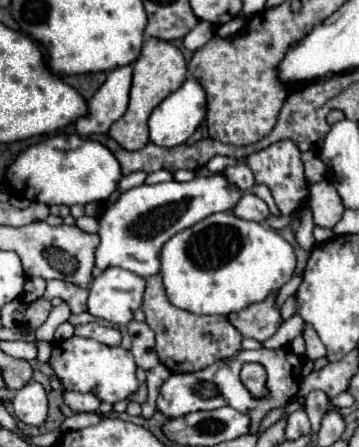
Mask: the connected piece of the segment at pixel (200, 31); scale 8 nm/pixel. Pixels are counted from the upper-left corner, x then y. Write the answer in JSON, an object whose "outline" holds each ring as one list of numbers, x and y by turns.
{"outline":[[199,22,187,36,185,36,185,48,189,50,197,50,199,46,203,46,207,40,211,40,215,36,215,24,209,22]]}

